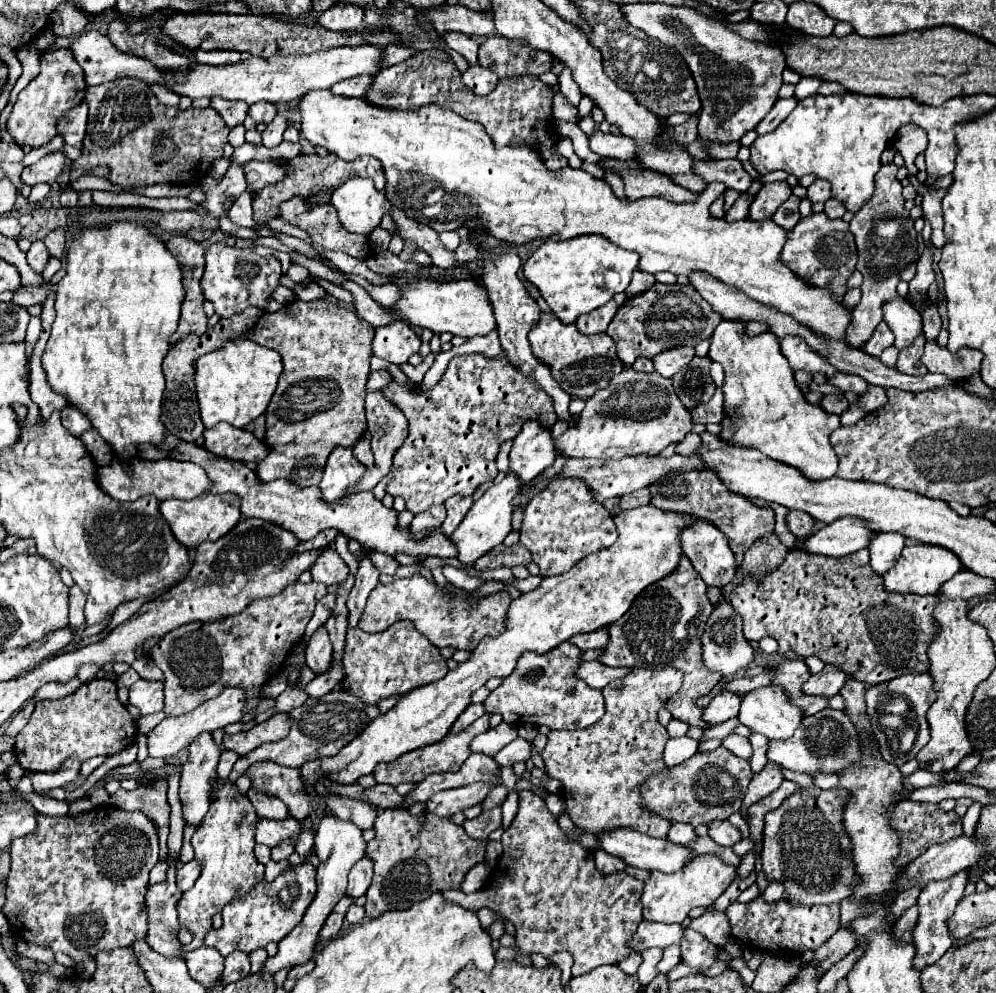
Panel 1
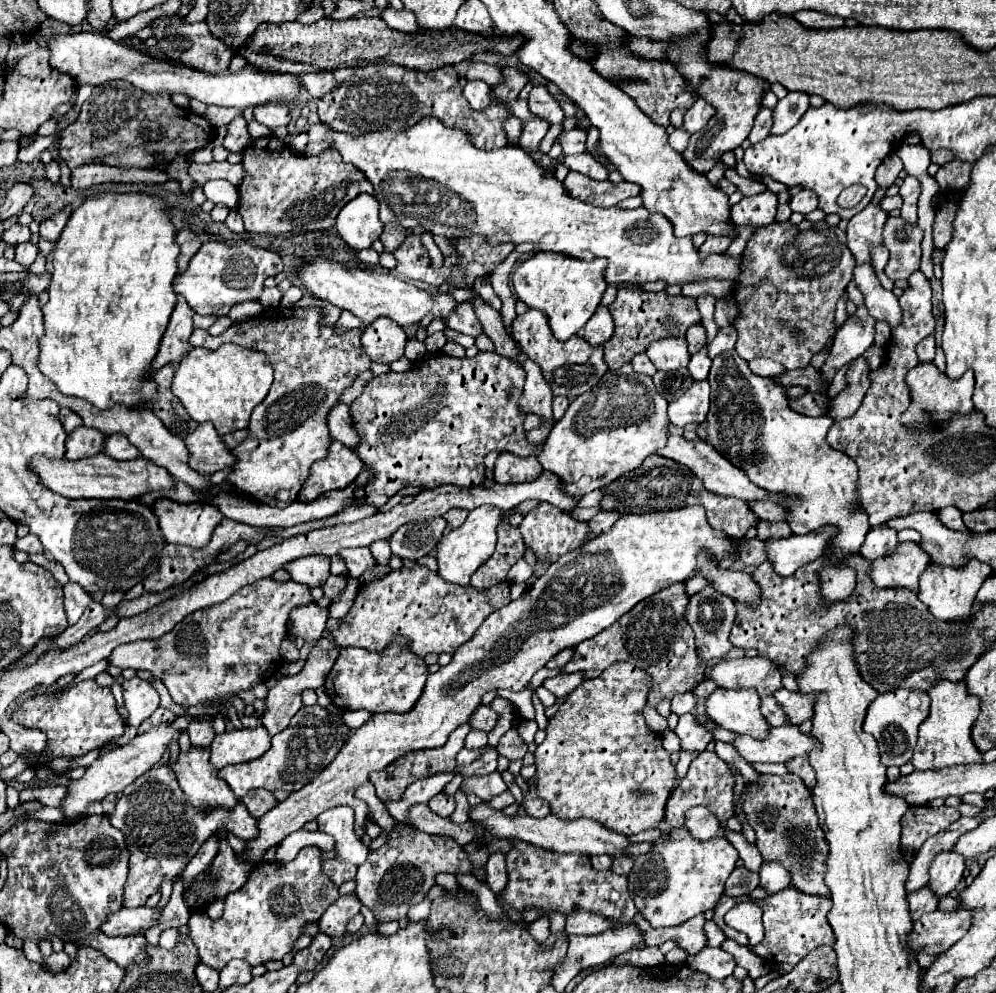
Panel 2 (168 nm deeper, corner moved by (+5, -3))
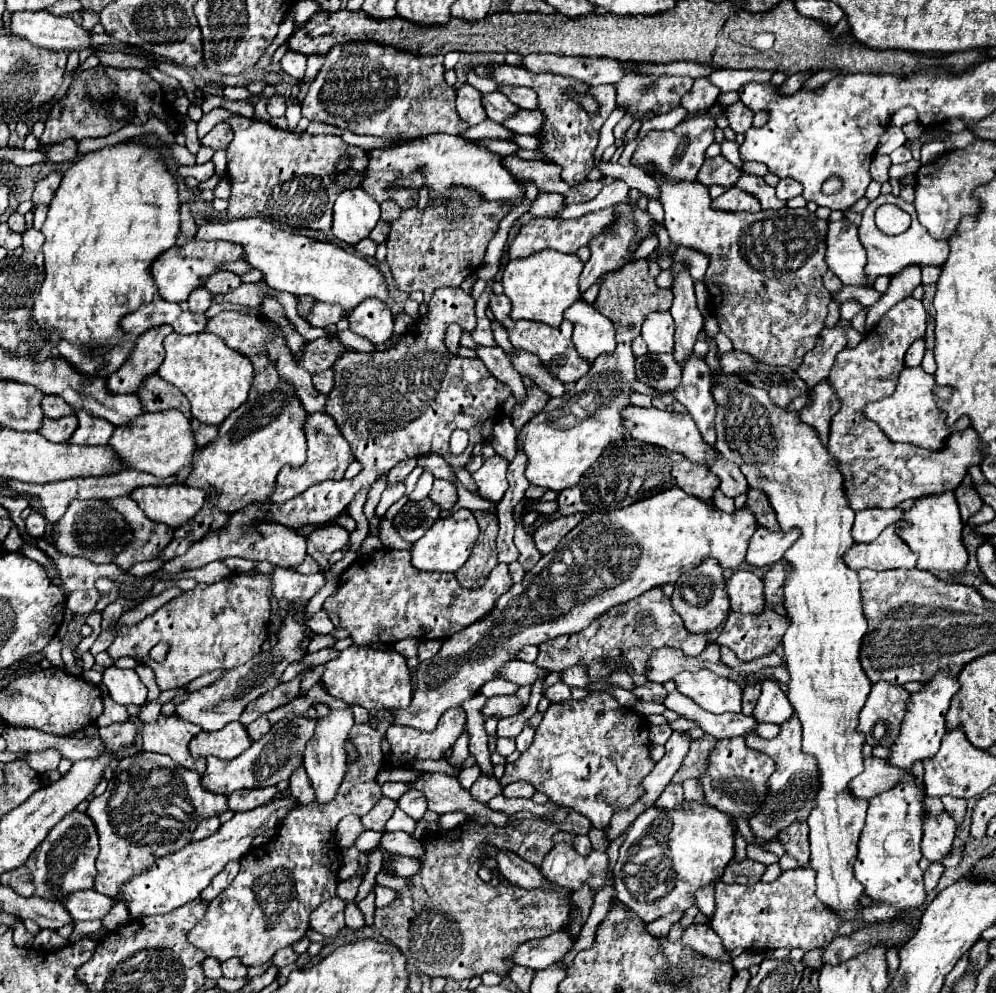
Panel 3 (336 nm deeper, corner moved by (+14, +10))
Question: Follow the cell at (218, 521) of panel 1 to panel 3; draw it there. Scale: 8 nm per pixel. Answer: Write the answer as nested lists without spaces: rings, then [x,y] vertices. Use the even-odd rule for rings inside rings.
[[[146,485],[134,489],[130,499],[150,517],[150,521],[164,523],[172,529],[188,523],[204,505],[206,493],[184,485]]]

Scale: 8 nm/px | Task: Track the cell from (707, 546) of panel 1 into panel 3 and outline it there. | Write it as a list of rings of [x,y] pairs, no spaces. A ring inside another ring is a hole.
[[[734,571],[726,581],[726,593],[730,597],[730,609],[738,613],[762,613],[764,609],[764,585],[750,571]]]

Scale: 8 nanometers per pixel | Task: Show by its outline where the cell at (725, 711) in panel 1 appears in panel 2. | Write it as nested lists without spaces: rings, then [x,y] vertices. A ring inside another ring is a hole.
[[[681,714],[679,716],[675,734],[681,738],[681,746],[683,750],[697,750],[703,752],[705,746],[713,740],[711,728],[709,726],[699,726],[699,722],[695,722],[695,714]]]

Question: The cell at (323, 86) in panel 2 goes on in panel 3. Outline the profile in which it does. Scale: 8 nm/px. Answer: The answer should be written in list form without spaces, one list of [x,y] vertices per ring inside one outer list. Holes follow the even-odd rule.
[[[286,53],[280,61],[282,71],[294,79],[300,79],[306,71],[306,57],[302,57],[302,53]]]

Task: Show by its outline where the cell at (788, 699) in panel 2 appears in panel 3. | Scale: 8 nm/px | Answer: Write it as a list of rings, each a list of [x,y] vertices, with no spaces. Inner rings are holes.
[[[764,681],[762,683],[762,695],[758,697],[758,703],[754,707],[752,717],[756,717],[758,723],[776,723],[782,725],[792,717],[794,709],[780,689],[778,683],[774,681]]]

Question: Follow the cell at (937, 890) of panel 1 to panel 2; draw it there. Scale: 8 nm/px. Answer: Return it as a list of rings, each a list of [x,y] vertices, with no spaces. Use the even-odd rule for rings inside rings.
[[[941,852],[935,856],[929,868],[929,886],[931,892],[941,900],[943,896],[949,896],[951,890],[957,888],[957,884],[963,878],[965,862],[959,854],[951,852]]]

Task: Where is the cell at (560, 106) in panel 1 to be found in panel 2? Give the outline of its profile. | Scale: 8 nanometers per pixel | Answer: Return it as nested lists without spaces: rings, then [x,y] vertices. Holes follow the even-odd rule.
[[[533,86],[527,102],[529,102],[529,110],[539,118],[545,118],[549,124],[559,124],[565,118],[563,108],[559,108],[559,102],[555,102],[547,86]]]

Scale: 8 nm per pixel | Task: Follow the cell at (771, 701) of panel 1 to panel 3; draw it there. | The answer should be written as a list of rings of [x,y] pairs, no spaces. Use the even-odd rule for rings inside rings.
[[[686,671],[678,673],[674,683],[682,695],[692,697],[702,709],[710,713],[738,713],[742,709],[742,689],[726,677],[714,675],[710,671]]]

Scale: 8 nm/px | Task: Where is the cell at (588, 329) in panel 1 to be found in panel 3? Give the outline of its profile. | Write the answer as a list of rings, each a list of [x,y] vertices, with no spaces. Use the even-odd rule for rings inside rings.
[[[580,299],[570,309],[566,309],[564,319],[574,325],[572,343],[588,365],[592,365],[592,361],[600,355],[614,353],[614,327],[600,311],[594,309],[594,305]]]

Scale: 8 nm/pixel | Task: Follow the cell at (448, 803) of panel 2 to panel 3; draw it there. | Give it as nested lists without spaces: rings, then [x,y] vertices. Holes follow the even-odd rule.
[[[408,789],[396,803],[406,815],[410,815],[416,821],[422,819],[422,815],[426,811],[426,797],[422,791],[416,791],[416,789]]]

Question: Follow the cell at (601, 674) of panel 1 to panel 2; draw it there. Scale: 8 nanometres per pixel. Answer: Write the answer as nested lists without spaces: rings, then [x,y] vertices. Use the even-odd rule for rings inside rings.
[[[559,674],[555,678],[549,678],[543,682],[543,686],[555,694],[557,698],[563,698],[567,694],[571,694],[571,690],[575,690],[577,686],[581,686],[581,682],[585,682],[583,674]]]

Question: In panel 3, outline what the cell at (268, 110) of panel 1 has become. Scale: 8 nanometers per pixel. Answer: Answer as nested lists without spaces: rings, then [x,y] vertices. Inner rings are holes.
[[[272,95],[268,101],[268,113],[272,117],[282,117],[286,111],[286,99],[282,95]]]

